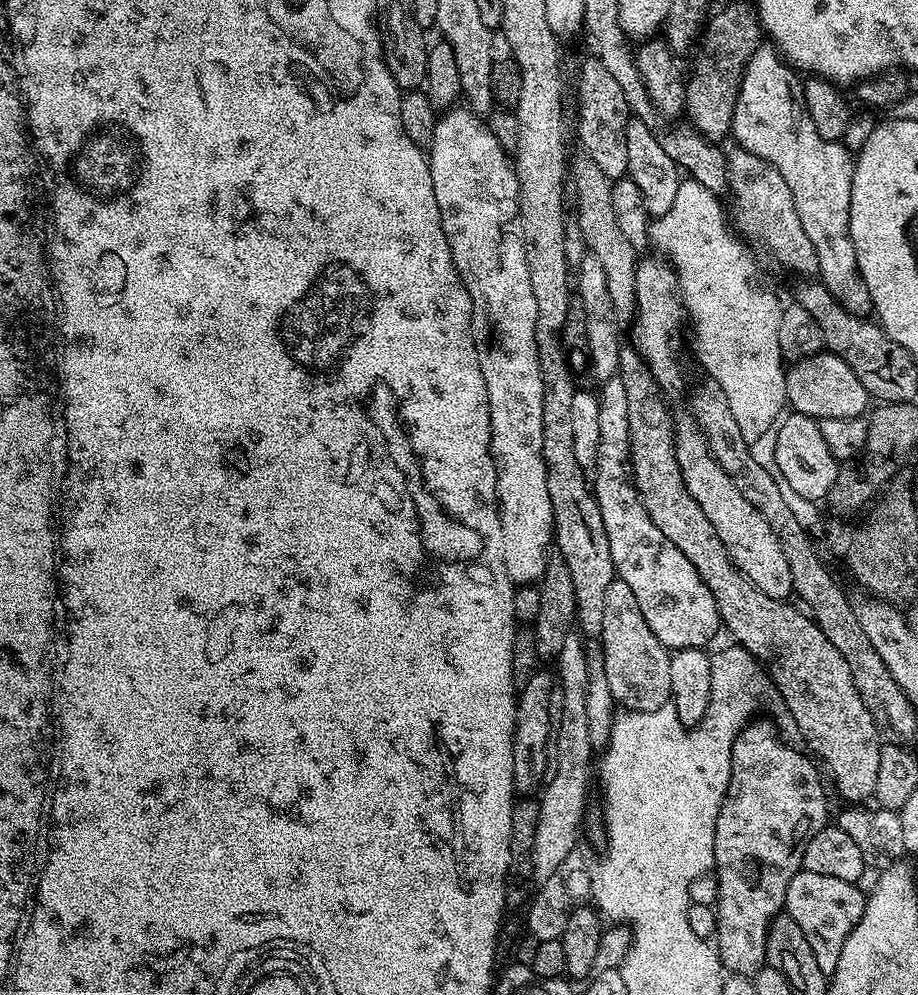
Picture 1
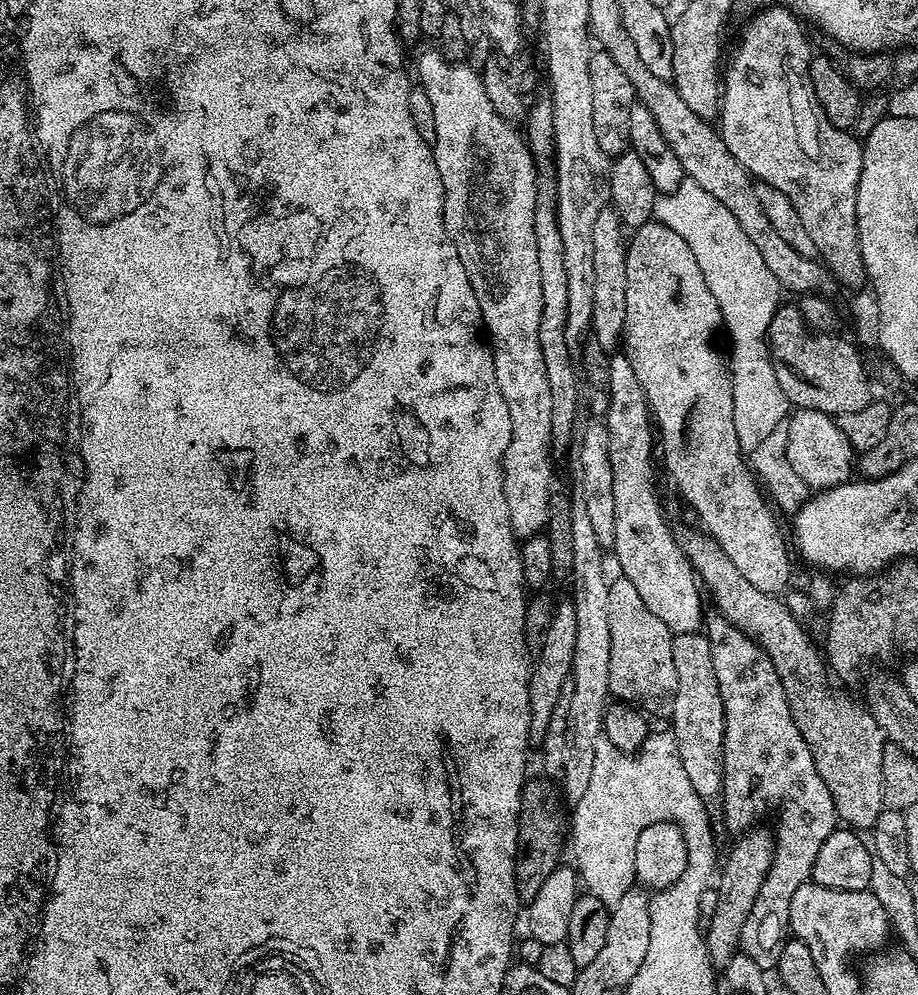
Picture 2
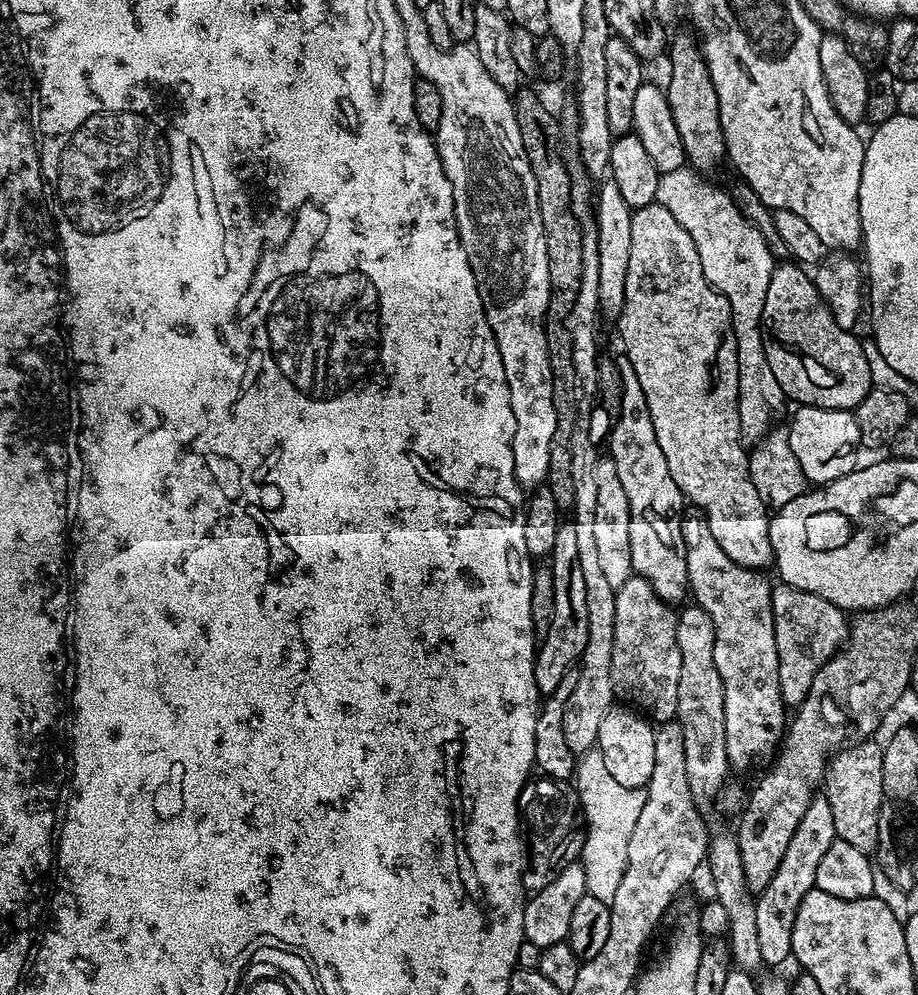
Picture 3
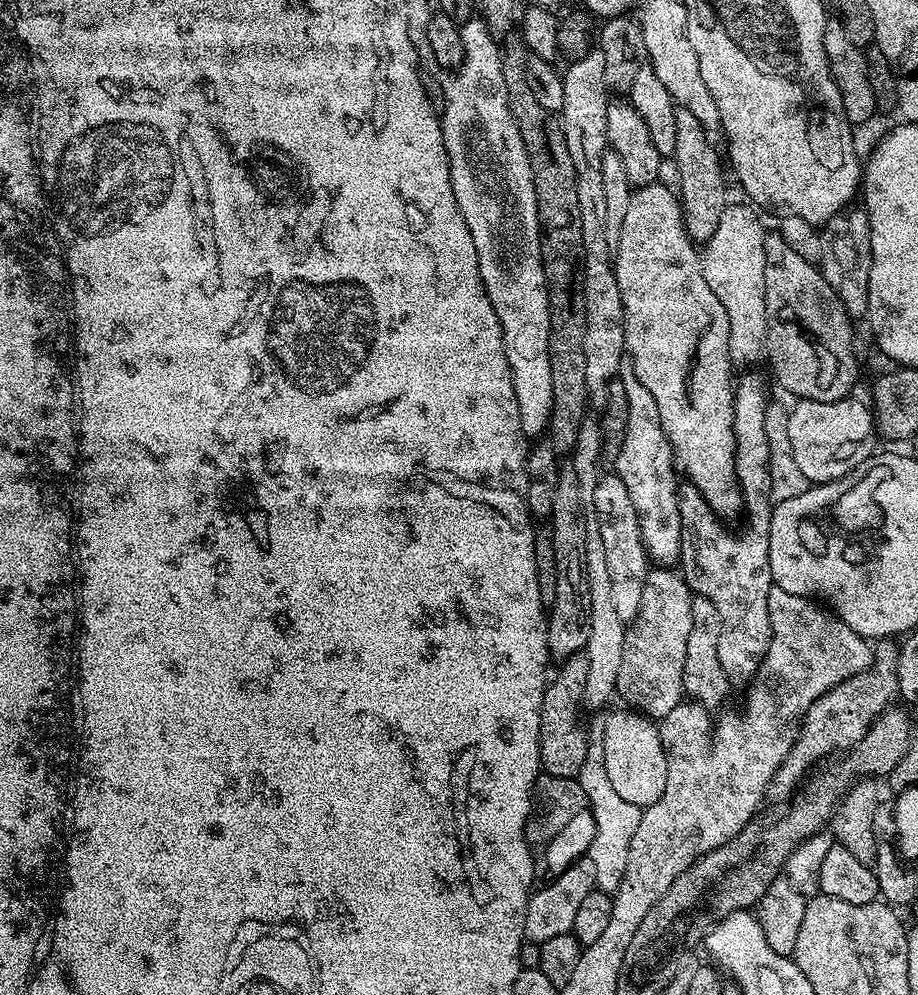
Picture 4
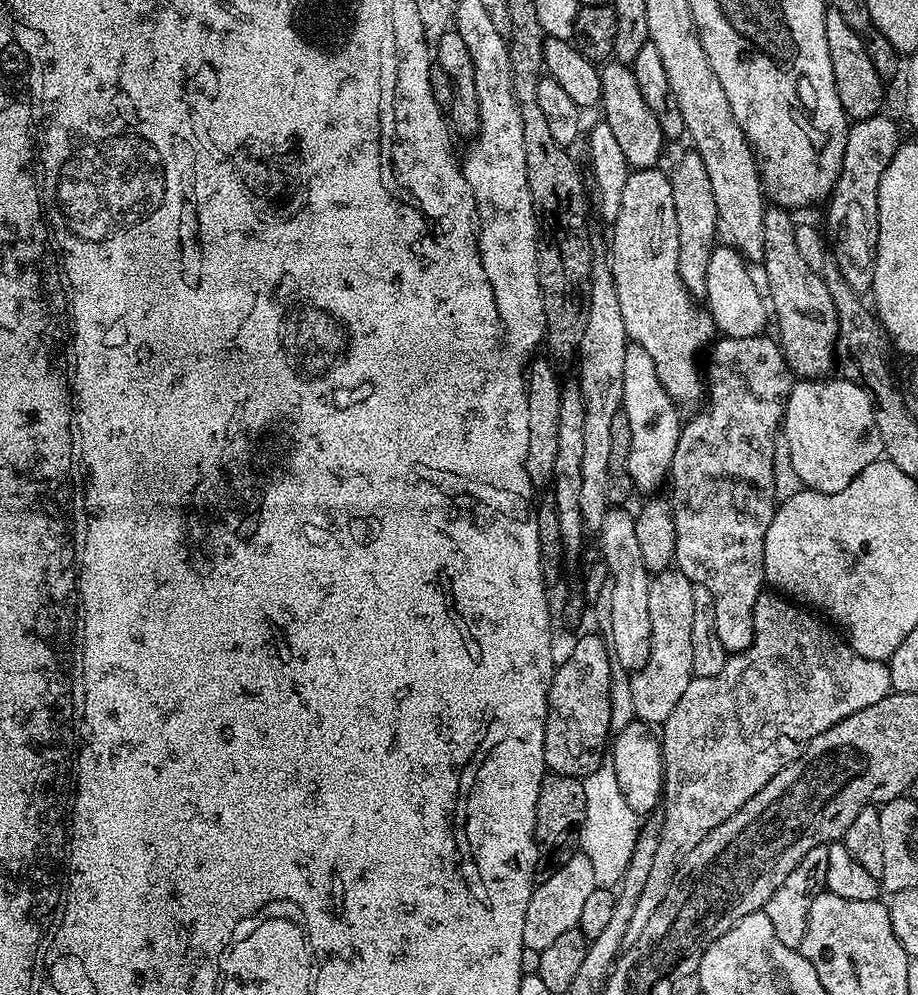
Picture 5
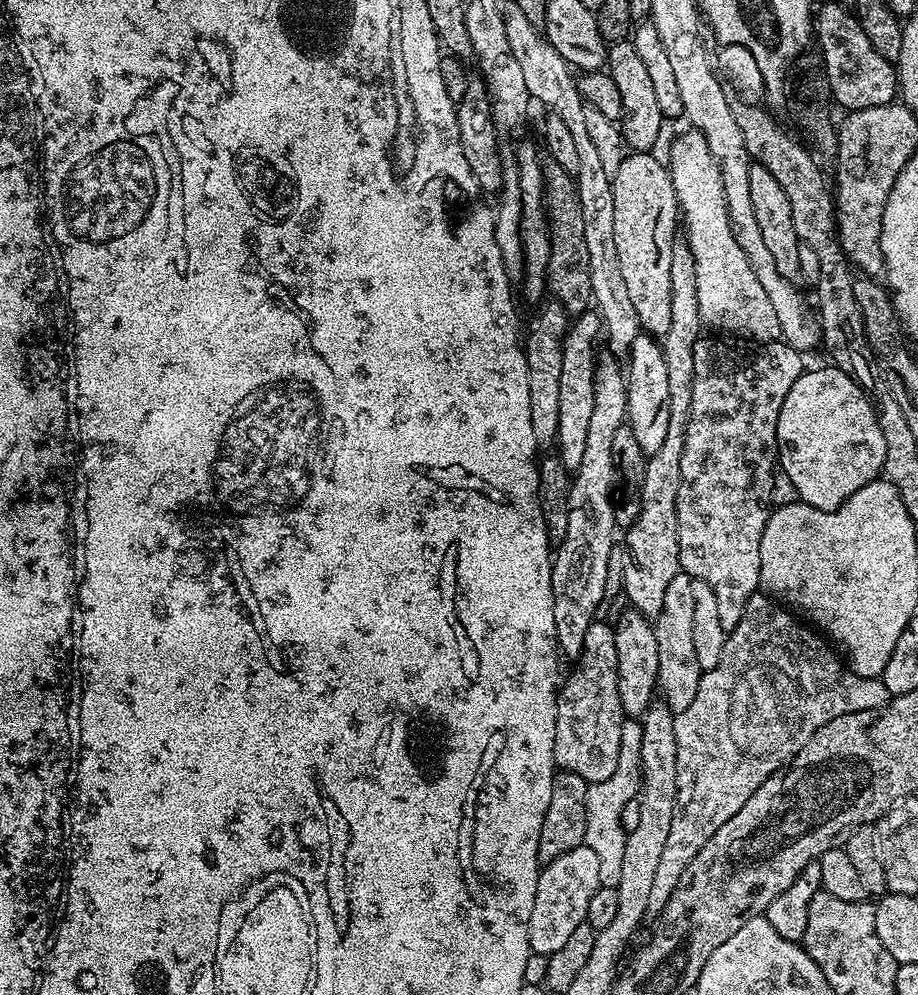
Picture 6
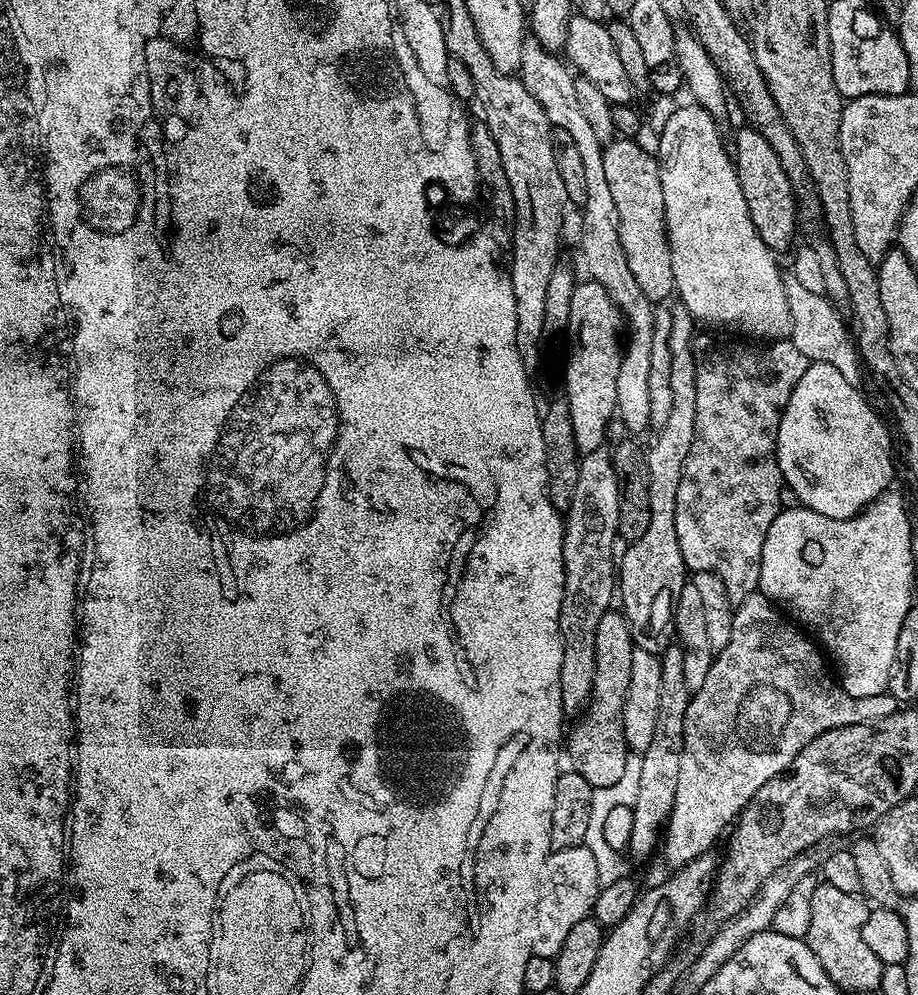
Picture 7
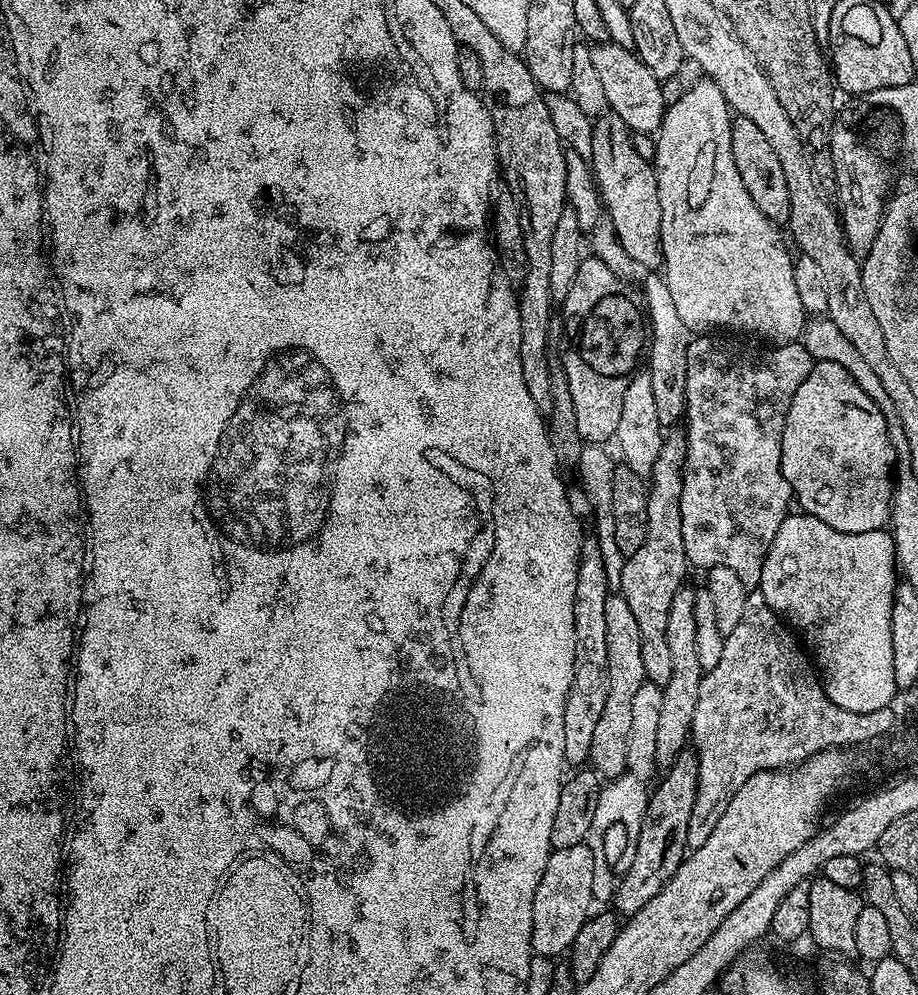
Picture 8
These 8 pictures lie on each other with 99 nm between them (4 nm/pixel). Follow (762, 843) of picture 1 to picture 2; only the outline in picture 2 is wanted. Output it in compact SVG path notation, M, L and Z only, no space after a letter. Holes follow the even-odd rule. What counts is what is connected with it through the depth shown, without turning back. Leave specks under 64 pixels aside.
M712 614L706 620L706 635L710 642L710 654L714 654L714 678L718 678L718 690L722 694L722 706L724 707L724 787L722 789L722 801L724 800L724 824L732 831L732 834L739 834L748 831L757 823L759 816L767 814L771 808L777 808L780 811L780 817L776 820L774 827L774 839L776 849L770 870L766 874L766 882L762 882L762 890L758 890L758 898L754 898L754 906L750 909L750 918L746 918L746 926L742 926L740 935L740 951L746 953L765 974L771 973L775 969L776 963L780 960L780 955L784 949L784 941L789 939L790 929L790 902L794 898L794 890L798 886L809 883L814 870L814 858L818 858L818 850L822 850L822 842L830 838L830 834L838 826L838 817L834 798L830 798L830 790L826 790L826 782L822 782L822 774L818 774L818 766L814 766L814 758L810 754L810 745L806 738L802 738L802 730L794 726L794 718L790 714L790 706L786 702L786 690L782 690L782 678L778 678L778 670L774 670L774 662L760 649L756 641L751 640L746 633L738 630L722 615Z

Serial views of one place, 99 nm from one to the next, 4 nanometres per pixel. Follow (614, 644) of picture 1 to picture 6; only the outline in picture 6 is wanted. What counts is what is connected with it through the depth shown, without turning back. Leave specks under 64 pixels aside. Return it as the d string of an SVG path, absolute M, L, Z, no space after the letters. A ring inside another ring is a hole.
M680 571L670 586L666 586L666 598L662 602L662 610L654 618L656 641L658 642L658 685L659 695L673 714L686 710L690 702L694 702L694 694L698 694L698 682L701 670L698 657L694 654L694 597L692 593L693 579Z

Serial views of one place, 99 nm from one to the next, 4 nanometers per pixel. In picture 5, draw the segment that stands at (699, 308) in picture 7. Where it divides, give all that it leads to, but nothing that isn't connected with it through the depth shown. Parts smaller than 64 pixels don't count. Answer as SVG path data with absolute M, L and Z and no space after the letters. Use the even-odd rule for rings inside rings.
M717 246L710 254L710 266L706 270L706 307L716 323L717 333L734 338L750 338L761 335L770 324L770 308L762 295L762 288L752 281L749 265L732 246Z

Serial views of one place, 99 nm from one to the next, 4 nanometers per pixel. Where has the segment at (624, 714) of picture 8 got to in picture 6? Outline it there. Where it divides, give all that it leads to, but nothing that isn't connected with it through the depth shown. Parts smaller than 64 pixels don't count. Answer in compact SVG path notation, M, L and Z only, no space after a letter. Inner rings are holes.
M596 618L589 629L586 630L586 638L582 643L582 650L579 657L574 660L576 669L568 676L568 681L561 683L558 688L556 697L556 721L554 722L554 758L556 759L557 769L569 772L570 774L578 774L578 778L582 778L587 784L597 784L598 782L606 782L606 778L610 778L610 774L614 774L614 770L618 767L618 754L622 746L622 730L624 729L624 721L626 719L622 710L622 698L618 698L618 649L614 646L614 627L611 623L603 624L602 619Z

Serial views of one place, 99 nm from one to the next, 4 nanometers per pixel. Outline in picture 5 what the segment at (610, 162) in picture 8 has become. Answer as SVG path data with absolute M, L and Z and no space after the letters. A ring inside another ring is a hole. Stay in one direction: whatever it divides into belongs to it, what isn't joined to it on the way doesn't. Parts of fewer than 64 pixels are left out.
M657 166L629 171L618 218L610 226L610 263L629 341L654 358L658 380L670 398L684 406L705 395L706 380L696 359L713 343L717 331L707 307L696 305L699 303L678 272L678 218L674 215L672 182L662 169Z

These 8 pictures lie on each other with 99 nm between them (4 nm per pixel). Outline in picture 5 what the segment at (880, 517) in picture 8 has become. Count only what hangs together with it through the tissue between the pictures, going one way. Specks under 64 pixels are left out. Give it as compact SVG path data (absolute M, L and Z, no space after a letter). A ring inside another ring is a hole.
M800 378L784 404L782 444L788 447L792 472L805 489L834 494L876 460L884 447L874 422L872 398L855 379Z

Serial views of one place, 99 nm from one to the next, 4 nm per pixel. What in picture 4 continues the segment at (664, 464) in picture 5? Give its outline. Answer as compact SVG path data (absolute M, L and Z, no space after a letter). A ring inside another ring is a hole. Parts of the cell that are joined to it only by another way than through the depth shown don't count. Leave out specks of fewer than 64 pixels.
M631 359L620 361L618 379L624 383L628 413L614 472L630 490L630 502L634 502L634 510L638 514L642 542L648 551L649 561L656 566L672 566L679 561L682 542L678 469L672 458L672 447L668 444L662 422L658 418L658 402L654 402L650 390L638 382Z

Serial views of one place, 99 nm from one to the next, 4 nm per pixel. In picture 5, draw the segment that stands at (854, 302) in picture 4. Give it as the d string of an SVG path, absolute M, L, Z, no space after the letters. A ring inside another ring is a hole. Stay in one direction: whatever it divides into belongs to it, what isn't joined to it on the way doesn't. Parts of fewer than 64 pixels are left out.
M877 114L866 118L865 120L857 120L848 129L848 137L846 138L846 154L842 158L842 170L840 177L836 180L836 185L832 187L832 194L827 201L828 207L828 228L832 231L832 238L830 234L830 252L836 261L836 265L842 270L842 276L846 278L846 282L850 282L850 286L854 291L861 294L868 294L872 291L872 283L874 282L874 266L876 265L876 247L878 246L878 182L882 182L882 174L886 170L886 166L890 162L890 158L894 158L897 148L902 143L902 135L896 129L896 124L890 117L884 116L885 114Z

